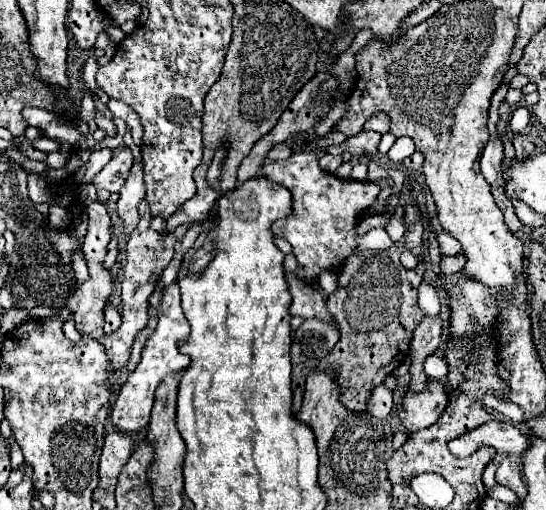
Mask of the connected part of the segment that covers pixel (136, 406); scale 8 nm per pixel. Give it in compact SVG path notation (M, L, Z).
M171 283L165 289L157 317L159 317L159 325L157 325L155 333L147 339L143 353L141 353L141 361L135 367L135 371L129 375L129 379L123 383L119 397L117 397L113 411L111 411L113 425L121 431L139 431L139 429L147 427L147 421L151 419L151 409L155 403L155 391L163 383L163 377L169 373L181 371L191 363L189 357L179 353L179 343L185 341L185 337L187 337L187 333L191 333L191 329L189 329L187 319L183 317L183 311L181 311L181 299L179 299L179 285L177 283Z

